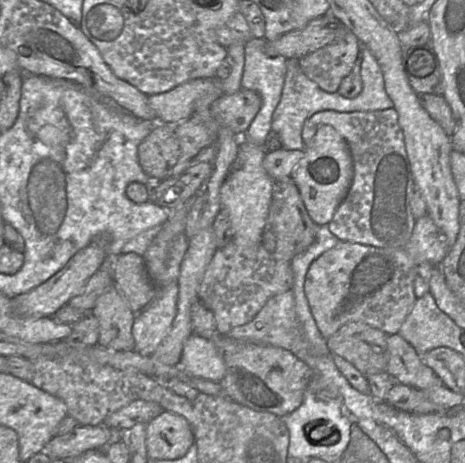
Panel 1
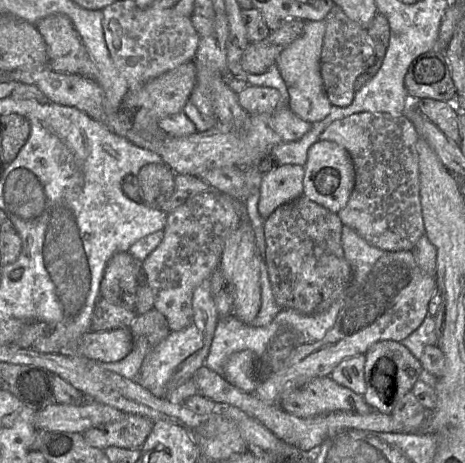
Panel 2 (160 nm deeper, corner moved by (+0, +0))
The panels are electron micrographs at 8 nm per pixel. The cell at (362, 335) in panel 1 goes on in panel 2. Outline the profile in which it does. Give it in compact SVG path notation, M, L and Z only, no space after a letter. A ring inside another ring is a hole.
M392 340L376 342L365 352L364 357L364 378L366 383L364 401L373 410L392 415L397 402L404 395L410 393L419 381L423 367L406 347Z

